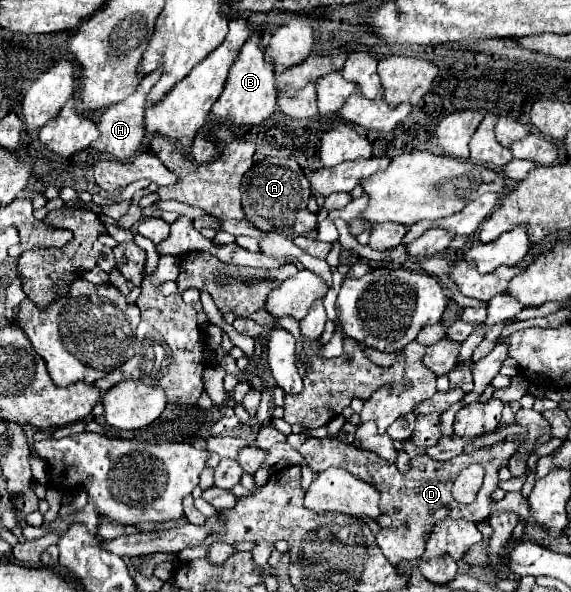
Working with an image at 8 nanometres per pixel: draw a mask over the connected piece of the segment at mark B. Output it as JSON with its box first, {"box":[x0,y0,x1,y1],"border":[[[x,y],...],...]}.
{"box":[210,32,278,126],"border":[[[254,32],[240,48],[240,52],[230,68],[228,82],[226,82],[220,98],[212,106],[212,114],[214,114],[214,116],[210,114],[212,122],[224,122],[224,124],[232,124],[232,126],[260,124],[274,112],[276,100],[278,100],[278,90],[274,88],[276,74],[274,74],[274,66],[270,62],[266,62],[266,58],[264,58],[264,46],[260,44],[260,40],[262,40],[262,34]]]}

